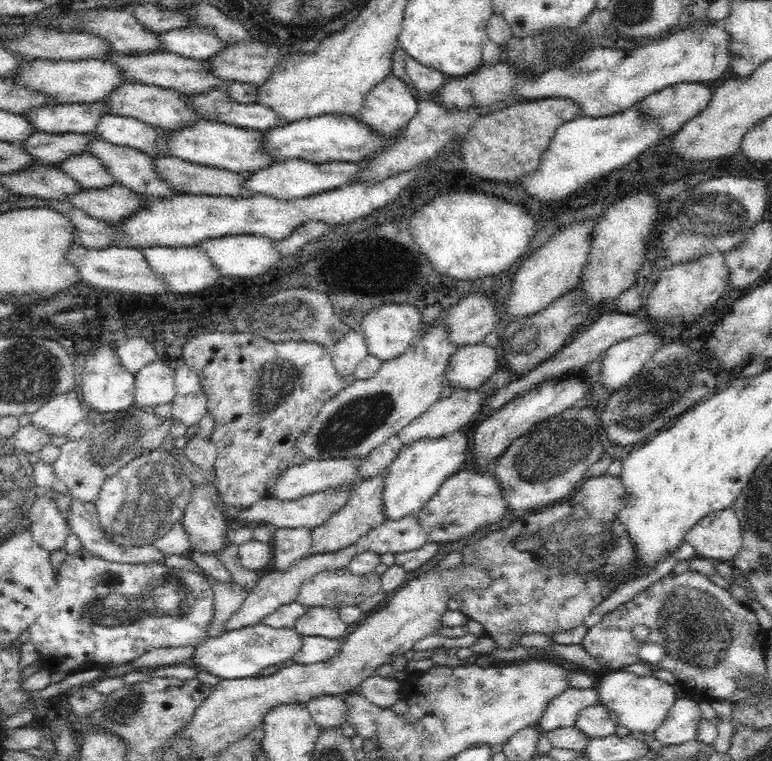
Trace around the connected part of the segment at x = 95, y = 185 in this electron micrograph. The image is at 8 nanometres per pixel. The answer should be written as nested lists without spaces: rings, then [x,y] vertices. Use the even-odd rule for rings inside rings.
[[[88,153],[68,156],[66,160],[58,162],[55,166],[75,182],[78,182],[78,185],[84,190],[102,189],[115,182],[110,173],[104,169],[104,165]]]

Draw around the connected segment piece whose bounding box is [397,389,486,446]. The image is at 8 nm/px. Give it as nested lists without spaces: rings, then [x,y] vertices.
[[[454,389],[451,396],[441,398],[438,402],[435,402],[426,412],[408,423],[408,426],[400,430],[397,435],[406,446],[422,438],[442,438],[460,428],[467,428],[468,424],[475,425],[476,420],[481,416],[485,403],[486,399],[484,399],[482,391],[478,389]]]

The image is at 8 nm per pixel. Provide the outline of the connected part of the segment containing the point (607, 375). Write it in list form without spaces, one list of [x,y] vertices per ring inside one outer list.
[[[656,333],[637,334],[610,346],[604,352],[601,384],[615,391],[639,374],[662,344]]]

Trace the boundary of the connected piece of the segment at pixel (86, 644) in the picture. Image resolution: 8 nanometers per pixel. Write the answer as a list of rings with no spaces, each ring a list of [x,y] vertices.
[[[85,549],[74,556],[67,556],[66,560],[62,563],[62,566],[57,571],[57,591],[58,596],[55,598],[55,602],[39,614],[36,621],[33,622],[30,627],[30,640],[36,647],[37,654],[40,660],[43,661],[45,671],[48,673],[65,673],[71,675],[81,671],[99,669],[109,664],[123,664],[135,661],[140,658],[142,654],[146,654],[154,649],[158,648],[174,648],[174,646],[195,646],[204,642],[204,638],[208,633],[208,624],[214,612],[215,592],[207,584],[202,574],[190,572],[188,570],[179,570],[176,568],[167,568],[162,564],[125,564],[108,562],[102,558],[92,555]]]

